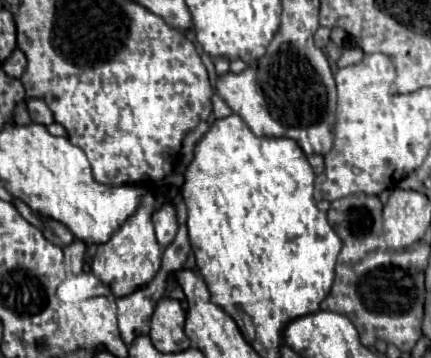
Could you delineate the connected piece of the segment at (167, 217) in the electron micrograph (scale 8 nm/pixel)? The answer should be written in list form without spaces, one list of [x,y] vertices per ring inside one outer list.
[[[164,202],[152,216],[152,222],[154,222],[154,230],[156,230],[156,238],[158,238],[158,244],[162,248],[166,248],[174,236],[176,236],[176,230],[178,230],[178,220],[176,220],[176,208],[172,202]]]

